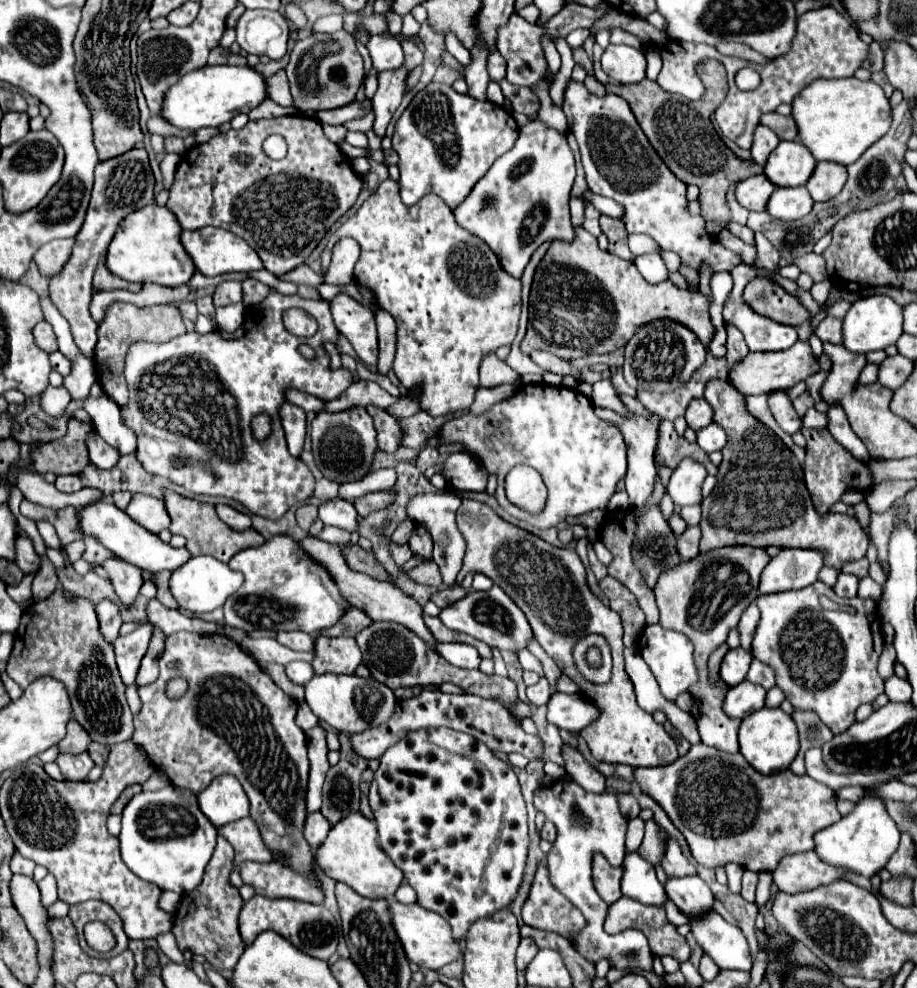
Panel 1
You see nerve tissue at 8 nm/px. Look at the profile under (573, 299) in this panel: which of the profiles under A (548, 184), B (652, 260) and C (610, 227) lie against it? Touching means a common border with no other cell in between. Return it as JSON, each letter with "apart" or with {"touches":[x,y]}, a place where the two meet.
{"A":{"touches":[567,241]},"B":{"touches":[646,279]},"C":{"touches":[620,256]}}

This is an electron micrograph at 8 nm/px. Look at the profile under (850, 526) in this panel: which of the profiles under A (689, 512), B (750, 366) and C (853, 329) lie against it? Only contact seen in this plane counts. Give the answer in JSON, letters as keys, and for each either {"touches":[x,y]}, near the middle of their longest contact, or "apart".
{"A":{"touches":[701,513]},"B":{"touches":[736,388]},"C":"apart"}

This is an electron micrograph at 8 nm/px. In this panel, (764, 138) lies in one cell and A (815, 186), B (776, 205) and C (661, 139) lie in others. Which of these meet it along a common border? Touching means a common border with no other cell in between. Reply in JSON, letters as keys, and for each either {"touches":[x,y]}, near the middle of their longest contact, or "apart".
{"A":"apart","B":"apart","C":{"touches":[757,163]}}

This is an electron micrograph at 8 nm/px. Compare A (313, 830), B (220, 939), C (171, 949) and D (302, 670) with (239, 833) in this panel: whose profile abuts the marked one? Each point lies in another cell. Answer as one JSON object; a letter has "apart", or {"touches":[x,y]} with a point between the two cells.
{"A":"apart","B":{"touches":[232,847]},"C":"apart","D":"apart"}

